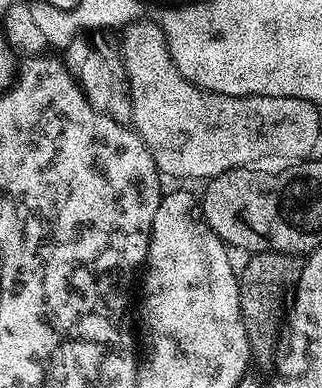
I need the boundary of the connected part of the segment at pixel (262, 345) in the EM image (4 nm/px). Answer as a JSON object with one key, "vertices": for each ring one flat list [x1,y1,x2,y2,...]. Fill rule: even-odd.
{"vertices":[[258,251,247,256,248,260,238,271,240,280,240,312,248,338,251,360,260,365,259,370,271,372,276,362,278,340,282,334,282,320,290,292,295,288,301,260,285,251]]}

